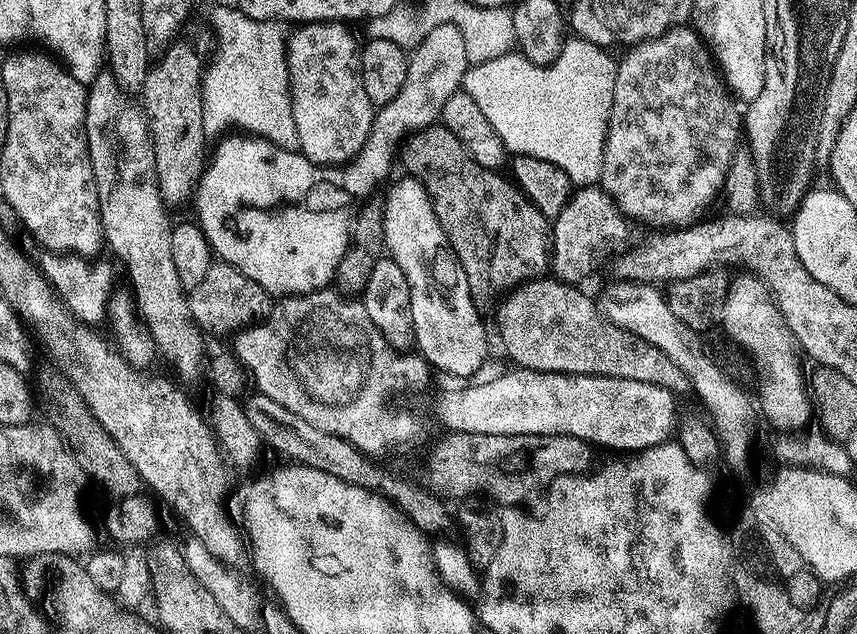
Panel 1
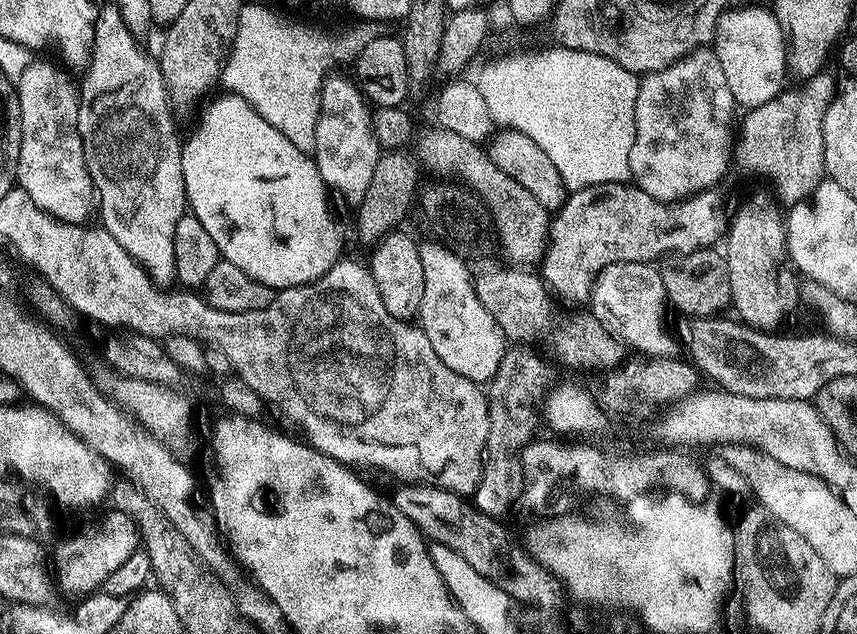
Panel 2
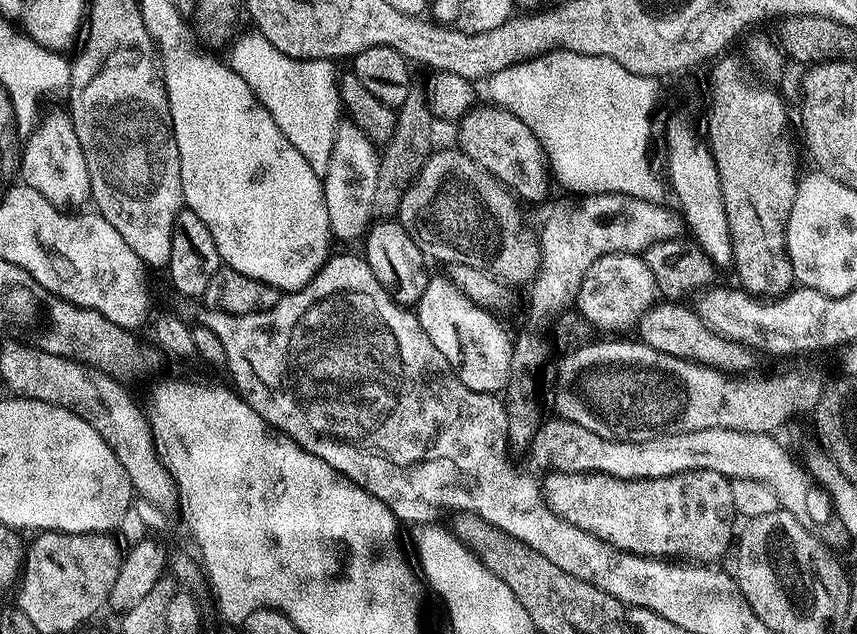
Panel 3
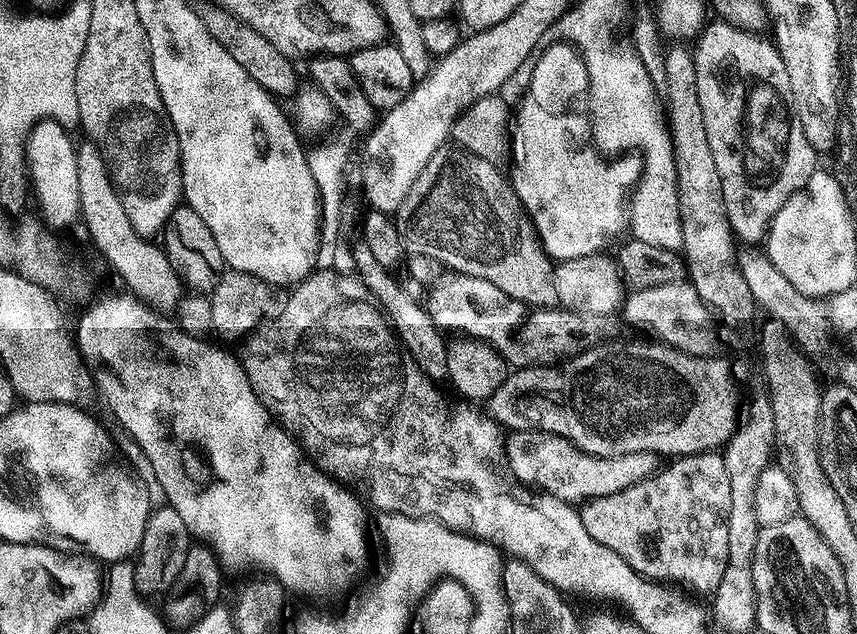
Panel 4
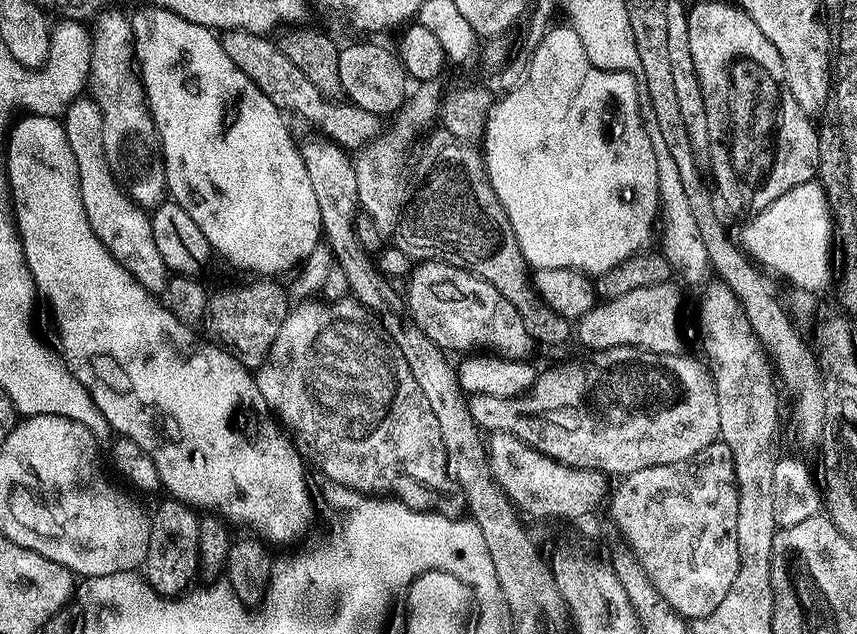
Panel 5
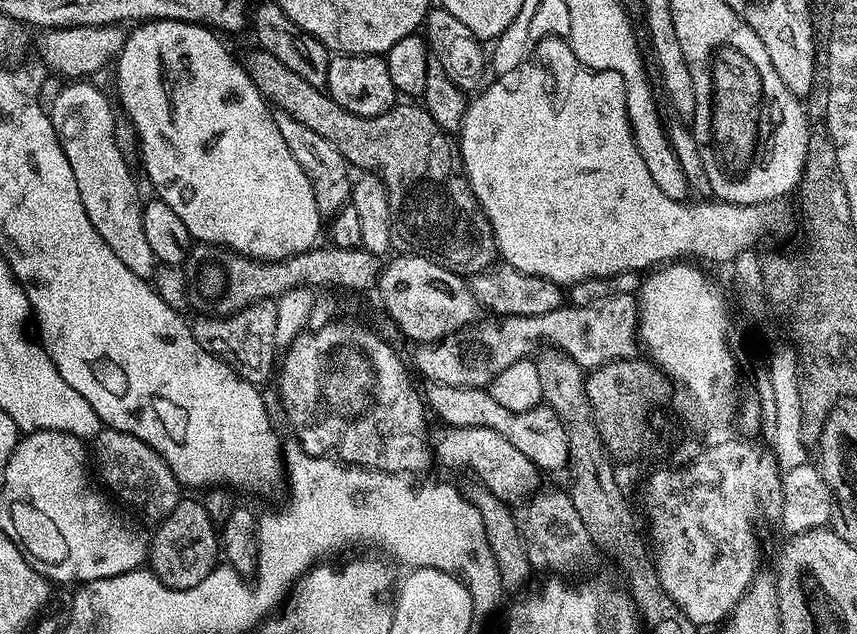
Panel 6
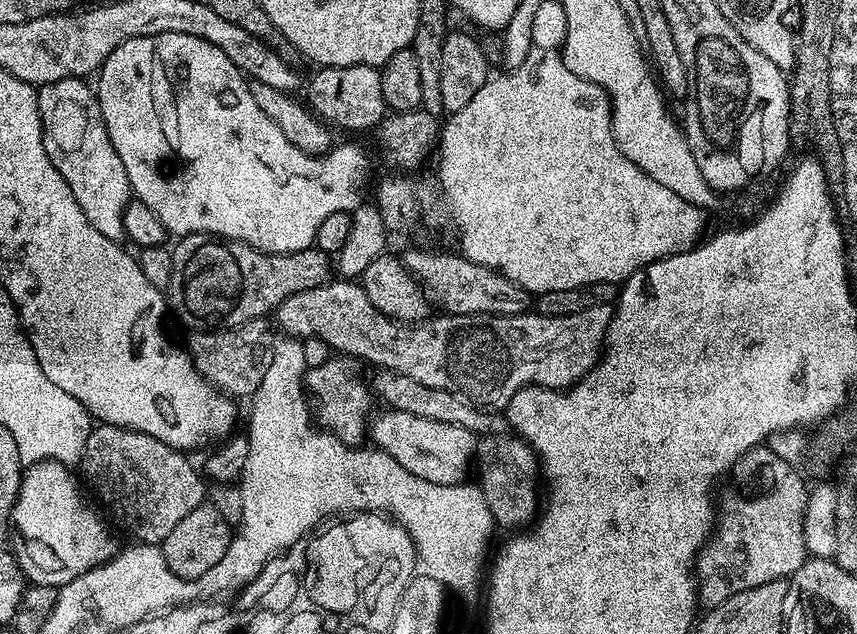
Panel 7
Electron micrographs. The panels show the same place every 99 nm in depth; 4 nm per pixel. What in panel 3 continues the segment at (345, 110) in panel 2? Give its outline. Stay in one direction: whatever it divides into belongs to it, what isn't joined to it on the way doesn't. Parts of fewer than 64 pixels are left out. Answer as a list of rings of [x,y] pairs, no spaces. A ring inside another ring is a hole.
[[[351,122],[341,123],[336,131],[330,164],[323,175],[324,201],[333,237],[337,241],[359,241],[371,227],[374,215],[374,197],[378,186],[378,148],[372,139]]]

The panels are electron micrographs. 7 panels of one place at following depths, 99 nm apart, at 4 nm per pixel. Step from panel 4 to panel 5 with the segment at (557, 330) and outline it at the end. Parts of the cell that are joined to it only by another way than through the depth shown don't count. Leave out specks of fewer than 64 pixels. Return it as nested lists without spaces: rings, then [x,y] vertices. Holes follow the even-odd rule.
[[[426,260],[413,267],[406,283],[408,283],[406,311],[422,330],[422,334],[426,334],[426,338],[430,338],[430,342],[434,342],[438,347],[449,353],[468,354],[473,350],[487,350],[489,353],[504,357],[505,360],[529,359],[528,355],[532,352],[534,341],[528,332],[528,325],[524,323],[522,314],[518,314],[516,307],[506,302],[506,298],[502,298],[502,294],[498,294],[498,290],[494,290],[490,282],[458,266],[443,264],[441,260]]]

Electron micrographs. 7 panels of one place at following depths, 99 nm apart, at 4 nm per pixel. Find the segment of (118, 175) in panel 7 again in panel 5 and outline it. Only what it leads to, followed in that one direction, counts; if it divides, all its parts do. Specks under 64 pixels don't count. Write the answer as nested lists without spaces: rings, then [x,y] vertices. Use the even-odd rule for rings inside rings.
[[[78,98],[64,111],[62,123],[66,130],[66,142],[70,142],[70,150],[74,150],[74,162],[78,162],[78,186],[82,190],[82,206],[86,210],[90,230],[100,239],[104,249],[132,275],[137,284],[148,292],[160,294],[170,277],[168,267],[162,262],[162,254],[158,254],[158,246],[154,246],[149,215],[128,199],[127,193],[112,176],[102,150],[102,116],[95,102],[90,98]]]

